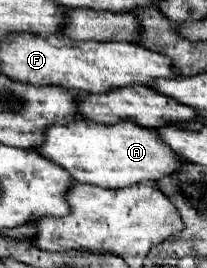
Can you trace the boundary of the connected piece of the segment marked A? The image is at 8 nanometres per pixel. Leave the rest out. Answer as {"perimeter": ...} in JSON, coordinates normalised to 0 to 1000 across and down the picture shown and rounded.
{"perimeter":[[[357,448],[338,463],[251,463],[213,485],[213,530],[164,552],[193,582],[222,597],[300,619],[357,679],[396,687],[454,687],[502,701],[609,701],[667,679],[754,679],[792,664],[802,649],[831,649],[870,612],[870,582],[850,582],[792,530],[763,522],[754,493],[638,455],[580,455],[580,463],[464,463],[444,448]]]}

